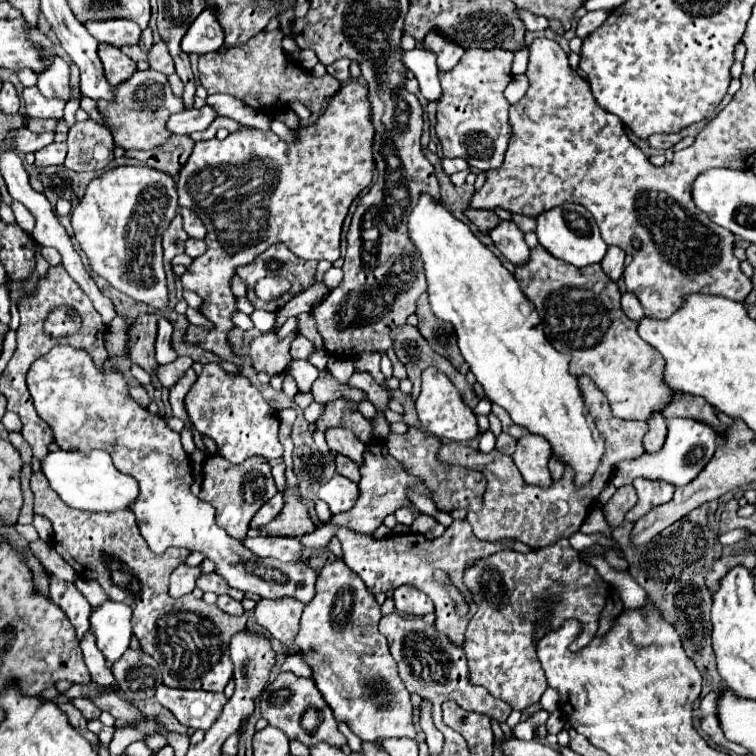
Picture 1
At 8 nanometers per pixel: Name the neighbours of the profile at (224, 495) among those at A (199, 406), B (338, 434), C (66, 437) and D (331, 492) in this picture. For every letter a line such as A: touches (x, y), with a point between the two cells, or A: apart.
A: touches (241, 462)
B: apart
C: touches (216, 521)
D: apart

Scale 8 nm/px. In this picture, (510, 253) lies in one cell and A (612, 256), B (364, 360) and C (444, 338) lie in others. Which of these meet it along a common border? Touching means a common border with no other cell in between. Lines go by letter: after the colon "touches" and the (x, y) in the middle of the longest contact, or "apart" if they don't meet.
A: apart
B: apart
C: apart

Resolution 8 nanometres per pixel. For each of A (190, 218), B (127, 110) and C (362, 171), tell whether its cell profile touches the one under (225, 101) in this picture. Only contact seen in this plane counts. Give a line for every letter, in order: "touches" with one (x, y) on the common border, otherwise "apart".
A: apart
B: apart
C: touches (256, 128)

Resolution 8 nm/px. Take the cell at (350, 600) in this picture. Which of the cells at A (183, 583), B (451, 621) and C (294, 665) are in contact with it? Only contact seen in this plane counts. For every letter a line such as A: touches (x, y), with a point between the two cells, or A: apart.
A: apart
B: touches (358, 576)
C: touches (304, 662)

